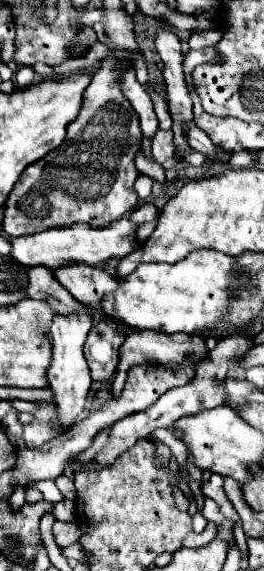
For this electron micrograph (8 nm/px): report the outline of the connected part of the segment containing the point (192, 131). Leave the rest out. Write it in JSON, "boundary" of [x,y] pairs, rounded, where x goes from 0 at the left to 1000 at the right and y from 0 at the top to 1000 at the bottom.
{"boundary":[[[716,212],[716,215],[708,215],[708,247],[716,247],[716,254],[723,254],[739,264],[761,264],[769,271],[822,275],[822,278],[845,282],[845,285],[867,278],[867,268],[860,268],[860,264],[830,264],[830,257],[807,257],[799,243],[739,219],[739,212]]]}

